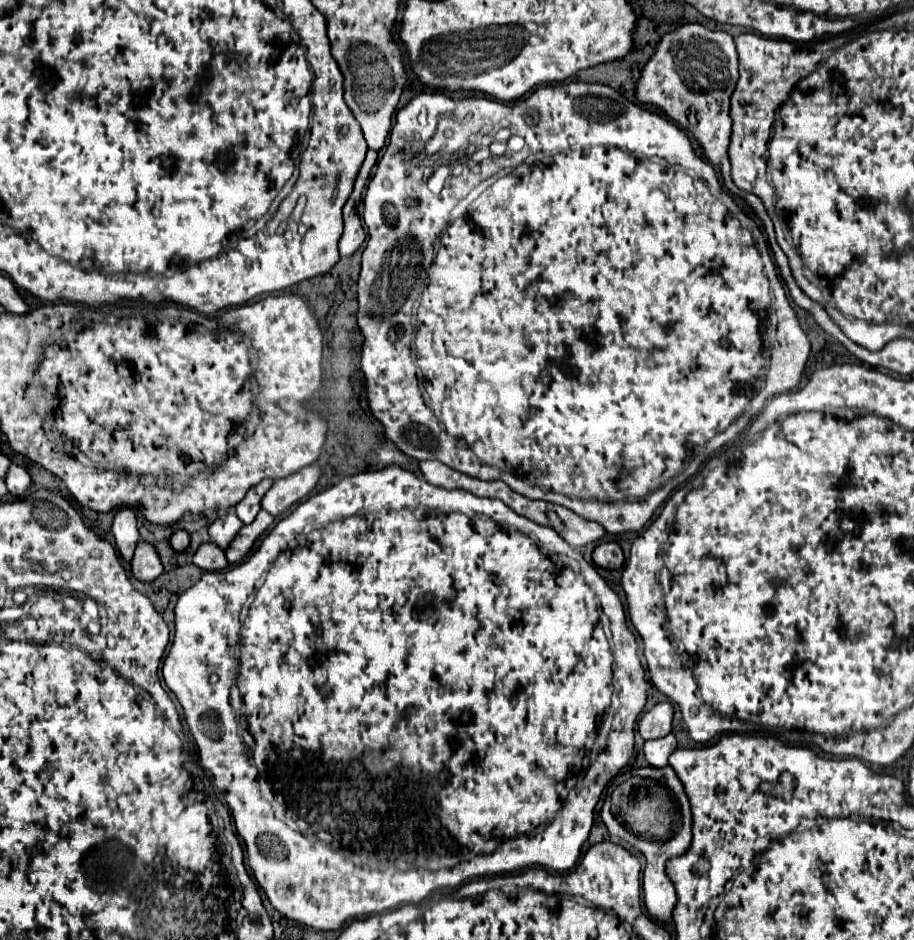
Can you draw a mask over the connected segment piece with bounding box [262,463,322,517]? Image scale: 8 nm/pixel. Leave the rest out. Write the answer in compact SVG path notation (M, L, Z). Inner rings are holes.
M312 463L312 465L304 467L300 473L276 479L274 485L270 487L270 491L262 499L262 509L266 509L274 517L282 515L294 503L302 501L316 487L320 475L322 475L320 465Z

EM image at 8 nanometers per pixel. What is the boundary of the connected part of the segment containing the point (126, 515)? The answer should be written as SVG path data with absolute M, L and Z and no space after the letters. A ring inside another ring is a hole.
M120 509L116 513L114 523L112 523L112 533L114 533L120 555L126 561L132 561L136 543L140 541L140 533L138 533L138 527L136 527L136 515L134 515L132 509Z

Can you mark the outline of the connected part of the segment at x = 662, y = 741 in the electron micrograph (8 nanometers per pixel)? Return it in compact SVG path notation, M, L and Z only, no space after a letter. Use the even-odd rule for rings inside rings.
M668 733L666 737L660 737L660 739L644 743L646 761L652 767L666 767L668 765L668 757L670 757L670 753L674 749L676 749L676 737L674 737L674 733Z

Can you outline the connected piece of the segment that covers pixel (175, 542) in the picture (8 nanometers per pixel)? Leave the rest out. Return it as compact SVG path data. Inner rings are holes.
M176 531L174 535L172 535L172 539L170 539L170 545L172 545L172 549L174 551L184 551L188 545L190 545L190 535L186 533L186 531Z

